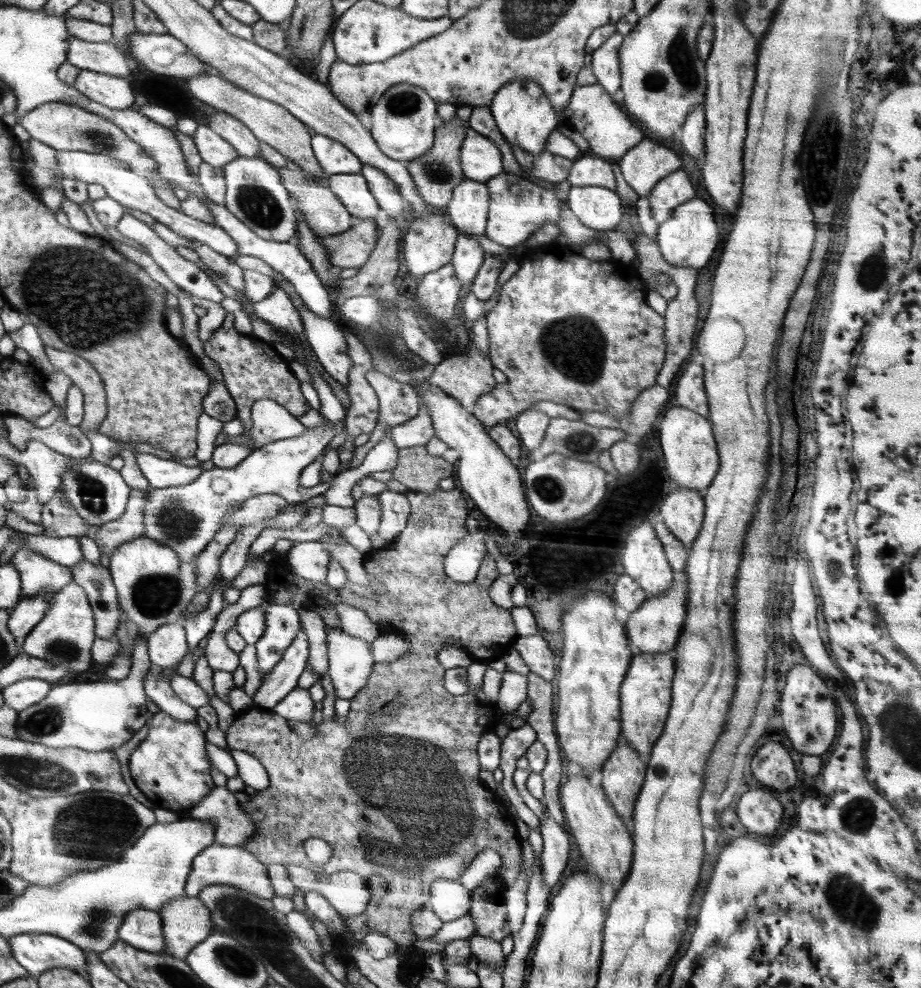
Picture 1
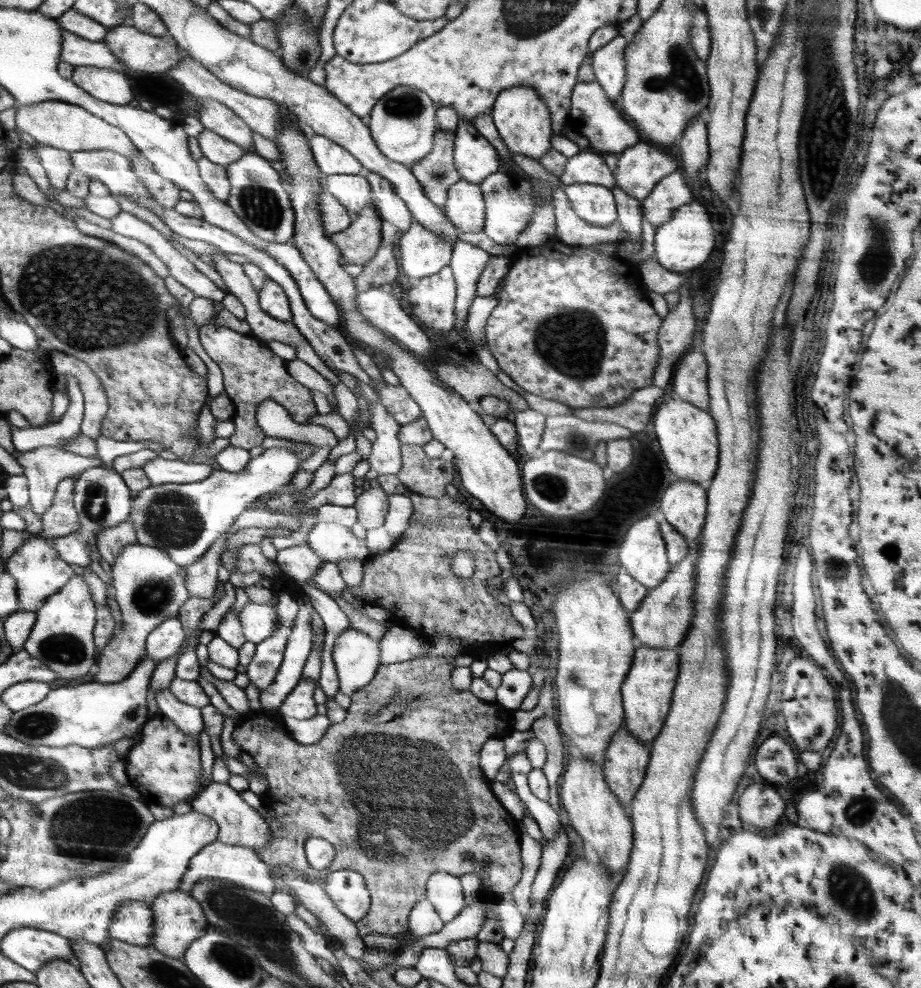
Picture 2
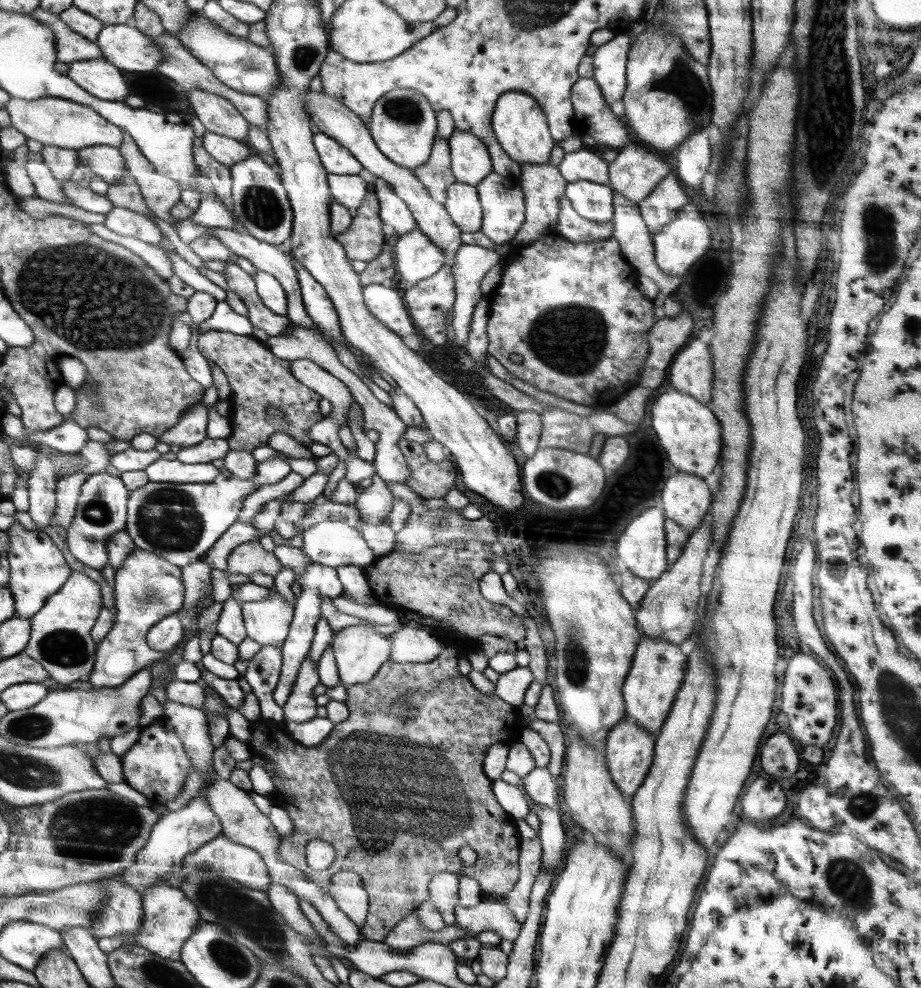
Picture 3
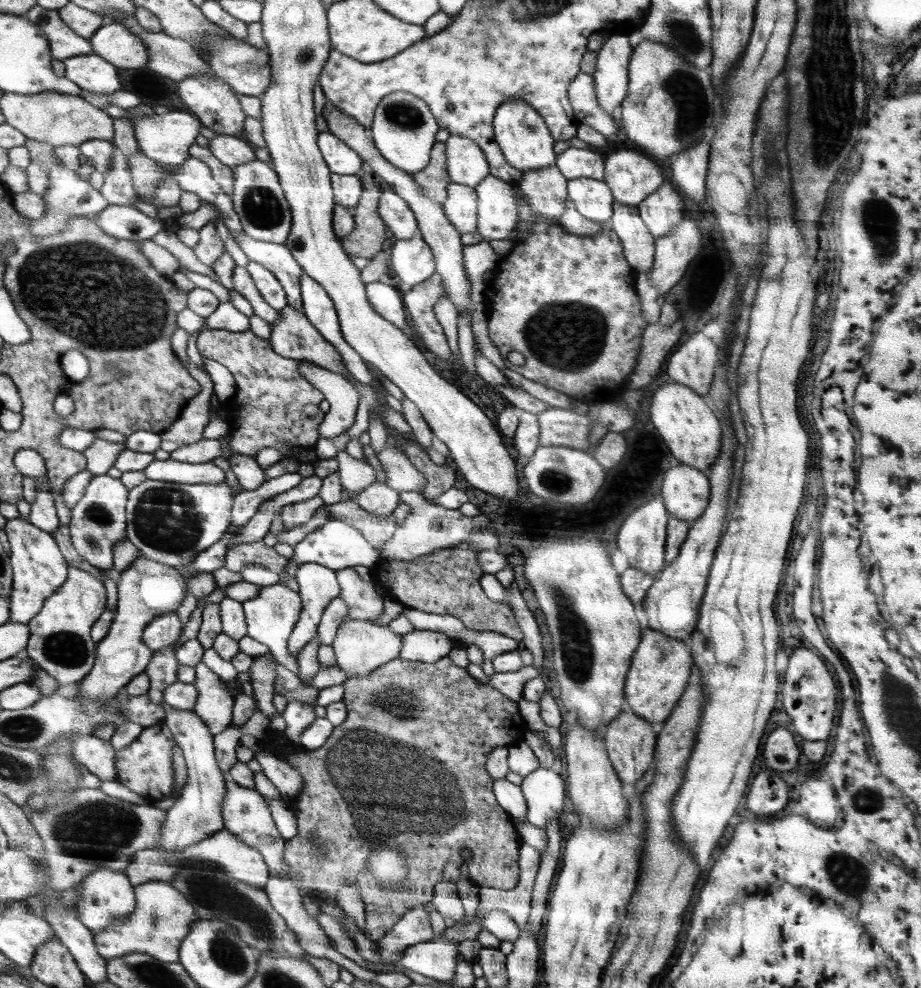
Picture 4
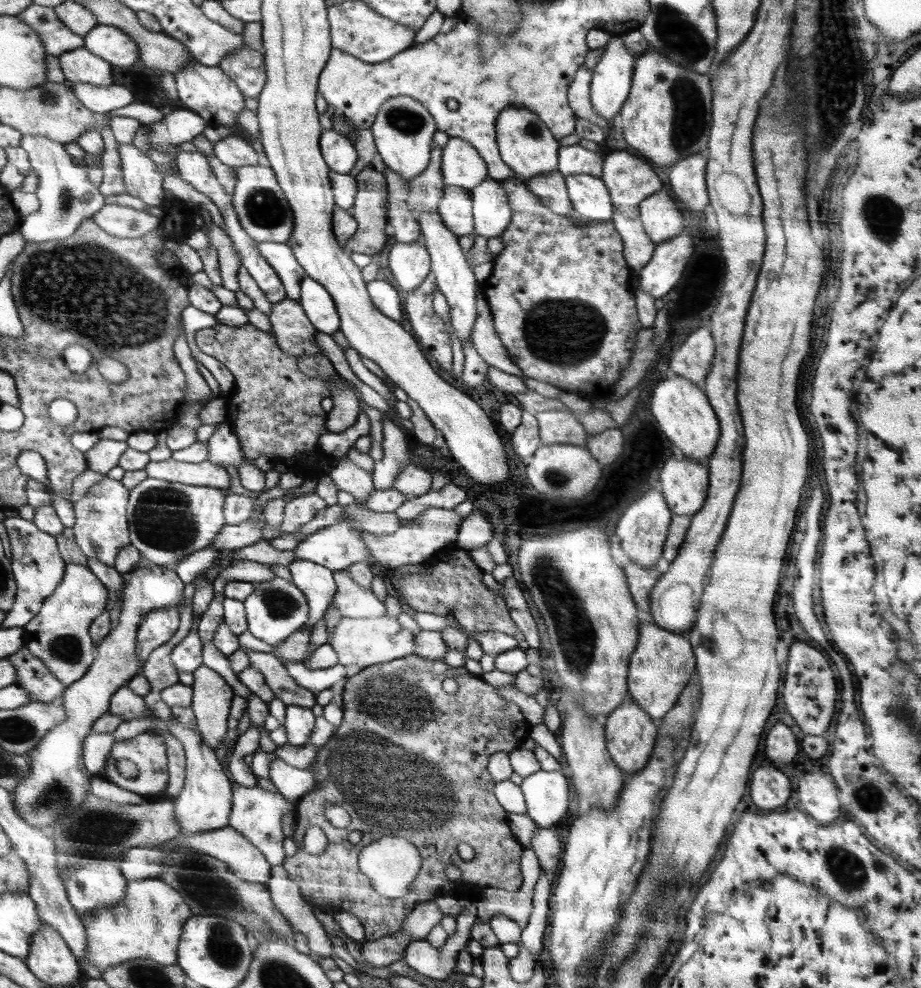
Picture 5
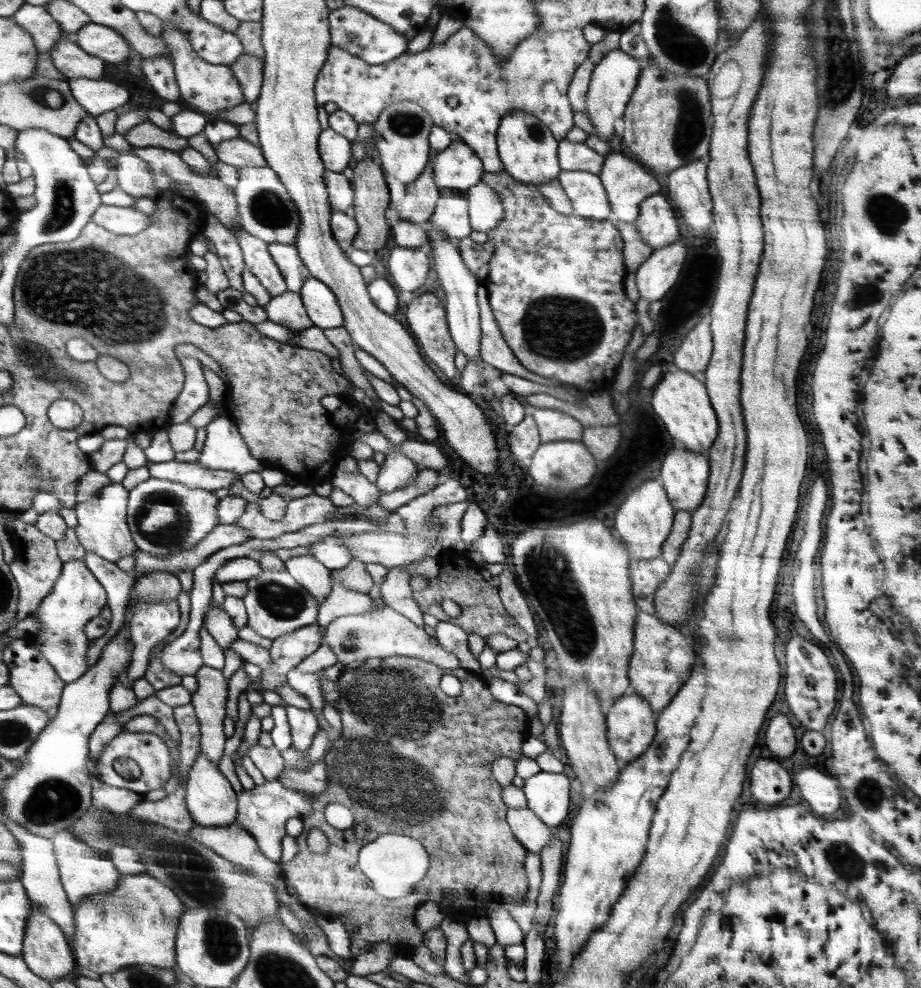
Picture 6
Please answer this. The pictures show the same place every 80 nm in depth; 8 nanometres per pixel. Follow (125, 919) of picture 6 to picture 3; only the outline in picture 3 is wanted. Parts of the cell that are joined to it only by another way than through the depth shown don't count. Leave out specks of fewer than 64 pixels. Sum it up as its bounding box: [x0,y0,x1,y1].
[97,882,202,961]

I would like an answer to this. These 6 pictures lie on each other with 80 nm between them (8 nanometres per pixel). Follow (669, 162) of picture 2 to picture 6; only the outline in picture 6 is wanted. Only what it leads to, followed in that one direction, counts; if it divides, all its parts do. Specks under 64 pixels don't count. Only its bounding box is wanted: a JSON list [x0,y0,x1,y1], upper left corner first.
[598,154,660,225]

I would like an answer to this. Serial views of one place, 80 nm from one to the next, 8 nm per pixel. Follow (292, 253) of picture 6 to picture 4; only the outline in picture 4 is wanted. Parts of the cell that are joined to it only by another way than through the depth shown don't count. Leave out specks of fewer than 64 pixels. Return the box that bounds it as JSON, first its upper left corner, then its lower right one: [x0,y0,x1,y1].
[232,232,304,310]

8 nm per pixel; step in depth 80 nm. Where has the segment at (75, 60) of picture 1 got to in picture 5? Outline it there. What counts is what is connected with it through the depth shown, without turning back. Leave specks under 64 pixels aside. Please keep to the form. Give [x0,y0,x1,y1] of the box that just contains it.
[17,3,84,58]

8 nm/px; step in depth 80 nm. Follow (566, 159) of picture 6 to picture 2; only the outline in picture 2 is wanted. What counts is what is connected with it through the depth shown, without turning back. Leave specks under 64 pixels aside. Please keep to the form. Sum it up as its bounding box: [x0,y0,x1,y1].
[560,151,615,189]

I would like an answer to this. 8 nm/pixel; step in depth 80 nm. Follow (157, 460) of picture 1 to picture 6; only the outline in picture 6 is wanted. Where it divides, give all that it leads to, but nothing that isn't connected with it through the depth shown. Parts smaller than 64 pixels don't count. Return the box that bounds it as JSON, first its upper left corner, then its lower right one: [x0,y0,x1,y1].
[149,459,242,491]

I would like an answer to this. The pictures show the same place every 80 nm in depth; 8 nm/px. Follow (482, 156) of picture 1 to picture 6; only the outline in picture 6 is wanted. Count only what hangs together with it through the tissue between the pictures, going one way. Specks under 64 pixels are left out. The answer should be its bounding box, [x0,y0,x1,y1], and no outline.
[431,141,483,194]

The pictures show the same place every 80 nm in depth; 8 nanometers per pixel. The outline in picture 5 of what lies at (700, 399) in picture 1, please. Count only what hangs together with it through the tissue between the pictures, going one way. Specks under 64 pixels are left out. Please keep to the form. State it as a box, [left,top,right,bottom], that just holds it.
[669,323,715,386]

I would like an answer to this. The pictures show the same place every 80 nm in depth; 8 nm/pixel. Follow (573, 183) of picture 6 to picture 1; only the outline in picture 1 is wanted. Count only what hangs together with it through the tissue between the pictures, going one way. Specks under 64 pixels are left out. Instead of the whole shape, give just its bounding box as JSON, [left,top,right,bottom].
[567,186,624,230]

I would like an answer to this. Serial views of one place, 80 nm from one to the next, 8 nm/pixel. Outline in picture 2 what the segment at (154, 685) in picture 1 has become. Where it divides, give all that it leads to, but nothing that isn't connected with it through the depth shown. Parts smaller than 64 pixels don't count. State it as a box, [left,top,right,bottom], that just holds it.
[151,689,205,744]

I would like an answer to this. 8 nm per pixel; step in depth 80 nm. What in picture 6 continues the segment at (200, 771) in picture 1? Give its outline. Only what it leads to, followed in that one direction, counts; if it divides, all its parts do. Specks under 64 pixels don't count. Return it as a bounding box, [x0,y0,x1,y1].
[91,732,171,794]

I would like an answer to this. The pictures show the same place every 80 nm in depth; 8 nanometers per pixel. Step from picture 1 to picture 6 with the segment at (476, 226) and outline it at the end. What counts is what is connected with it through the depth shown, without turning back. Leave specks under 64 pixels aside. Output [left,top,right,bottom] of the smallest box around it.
[428,193,472,239]

